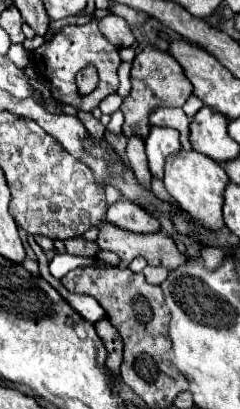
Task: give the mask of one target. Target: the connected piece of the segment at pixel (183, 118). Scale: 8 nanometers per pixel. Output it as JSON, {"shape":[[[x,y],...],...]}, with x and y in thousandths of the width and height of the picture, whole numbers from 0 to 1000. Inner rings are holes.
{"shape":[[[650,264],[642,274],[625,274],[625,289],[617,289],[642,308],[708,308],[708,313],[733,313],[750,323],[750,337],[758,337],[758,362],[767,367],[792,367],[792,342],[783,342],[783,308],[792,308],[792,293],[783,284],[767,279],[758,264]]]}

